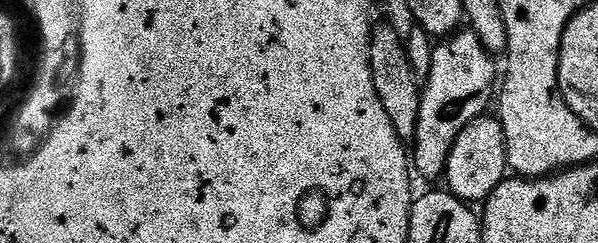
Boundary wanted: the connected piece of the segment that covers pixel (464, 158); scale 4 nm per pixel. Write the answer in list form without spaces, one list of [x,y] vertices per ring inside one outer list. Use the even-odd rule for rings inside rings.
[[[486,114],[471,122],[455,138],[455,146],[449,155],[445,167],[444,183],[447,182],[448,191],[466,202],[484,202],[491,193],[500,186],[507,176],[507,161],[505,158],[505,135],[500,119]]]

